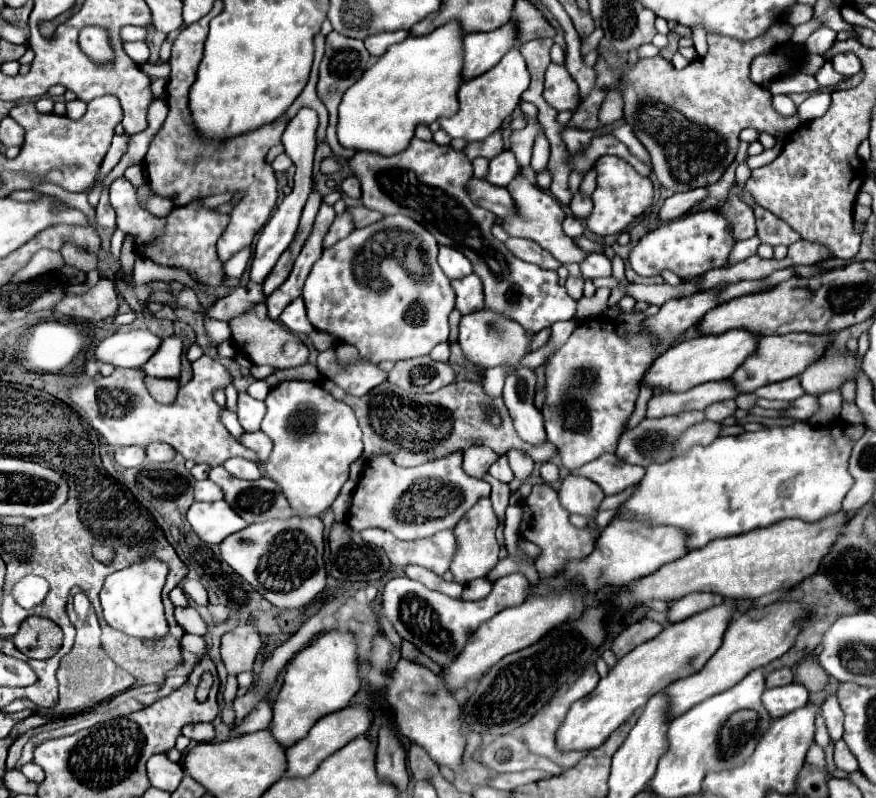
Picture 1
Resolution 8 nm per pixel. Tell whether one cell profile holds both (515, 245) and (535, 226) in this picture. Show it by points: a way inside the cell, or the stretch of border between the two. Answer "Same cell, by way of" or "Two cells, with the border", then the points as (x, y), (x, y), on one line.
Two cells, with the border (509, 237), (533, 240), (544, 250), (550, 252), (563, 265)

